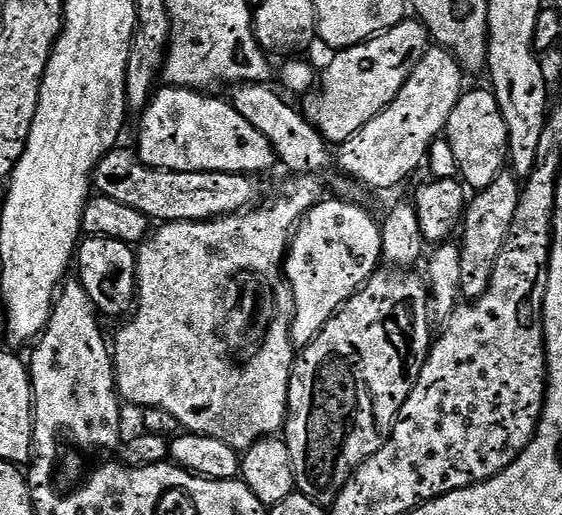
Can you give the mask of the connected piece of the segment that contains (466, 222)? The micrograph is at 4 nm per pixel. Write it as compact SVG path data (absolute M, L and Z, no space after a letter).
M514 174L498 175L484 191L478 192L466 204L466 212L461 222L463 243L461 253L461 295L464 300L474 301L491 288L491 274L497 265L497 257L507 240L509 229L513 225L513 213L517 213L521 183Z

